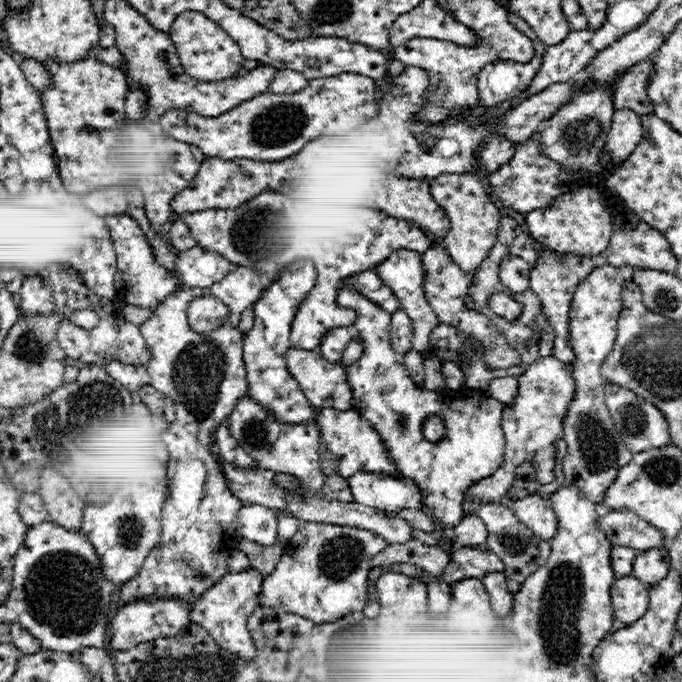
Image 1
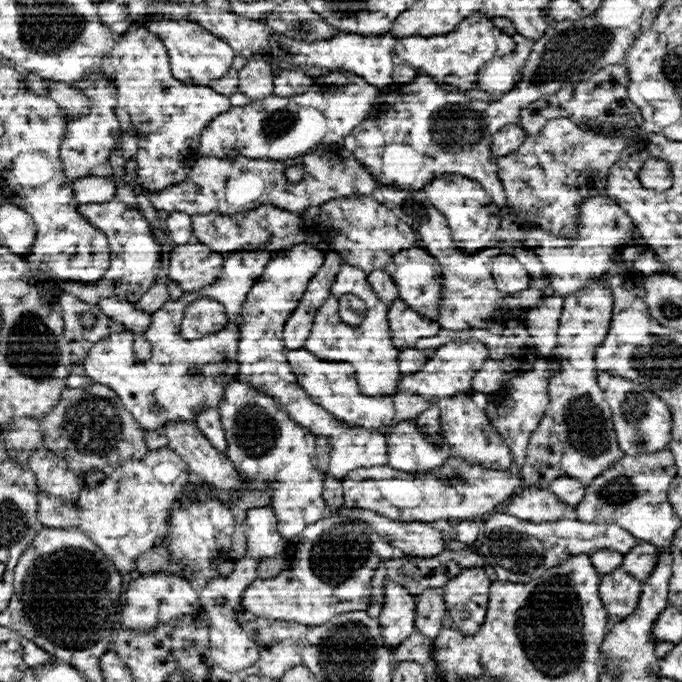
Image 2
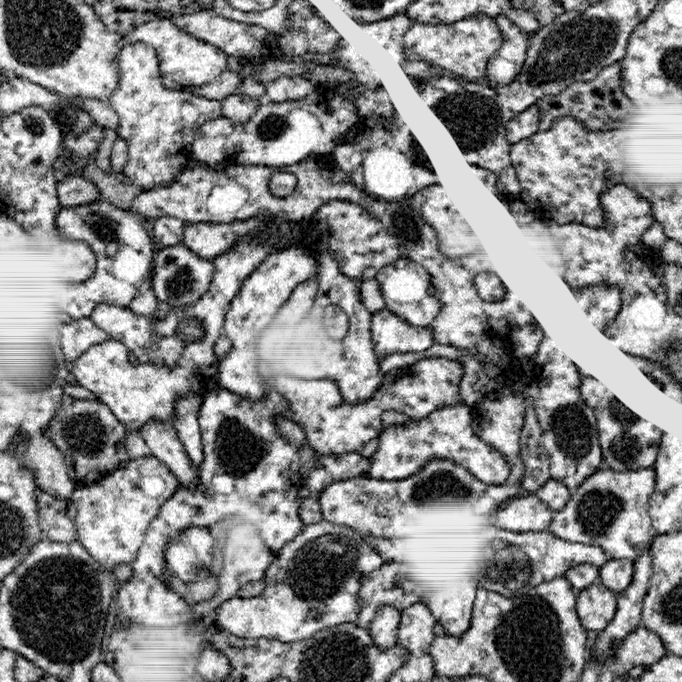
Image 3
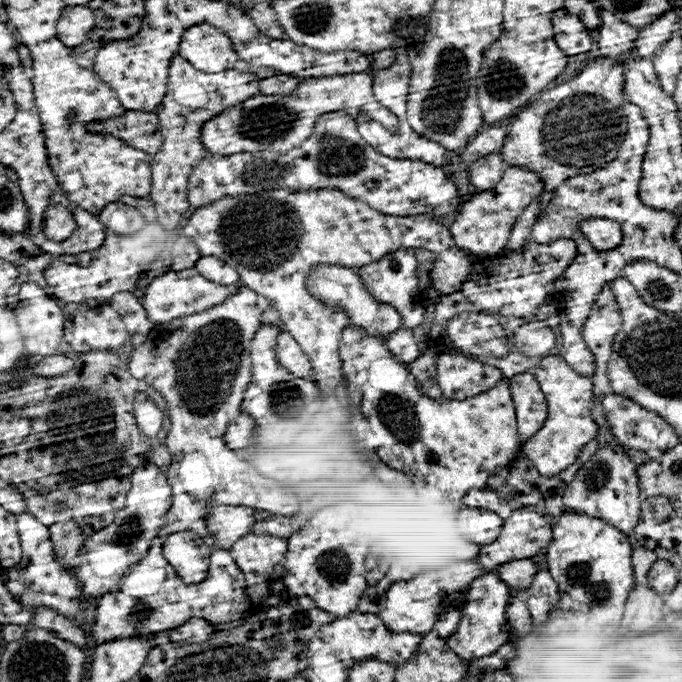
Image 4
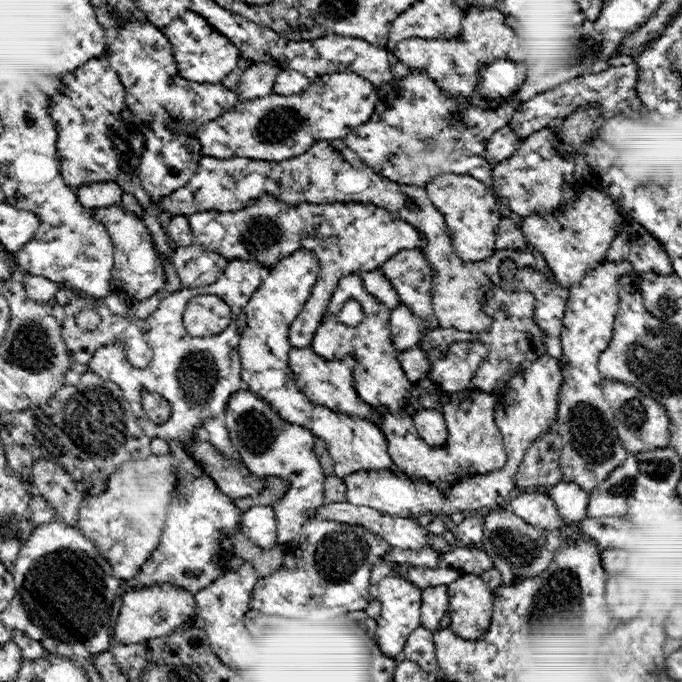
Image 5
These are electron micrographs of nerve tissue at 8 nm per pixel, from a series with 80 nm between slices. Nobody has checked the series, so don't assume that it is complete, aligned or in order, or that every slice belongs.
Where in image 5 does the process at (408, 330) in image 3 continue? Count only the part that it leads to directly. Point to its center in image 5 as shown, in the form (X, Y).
(406, 329)

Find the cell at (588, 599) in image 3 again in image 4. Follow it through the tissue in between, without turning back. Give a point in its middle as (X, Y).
(645, 609)

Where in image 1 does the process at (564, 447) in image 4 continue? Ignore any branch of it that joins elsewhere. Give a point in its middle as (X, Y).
(546, 389)

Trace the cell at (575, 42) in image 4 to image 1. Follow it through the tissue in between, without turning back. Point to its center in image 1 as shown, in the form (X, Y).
(538, 0)

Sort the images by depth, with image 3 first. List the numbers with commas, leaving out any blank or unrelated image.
3, 2, 5, 1, 4

